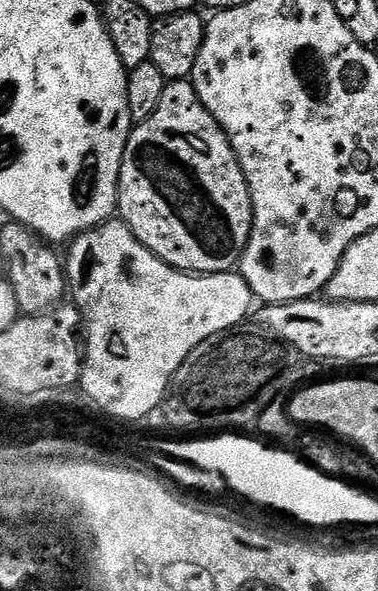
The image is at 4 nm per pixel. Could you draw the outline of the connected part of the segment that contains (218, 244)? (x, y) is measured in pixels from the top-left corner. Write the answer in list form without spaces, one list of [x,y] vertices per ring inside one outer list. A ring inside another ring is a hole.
[[[170,80],[163,90],[163,99],[159,101],[159,106],[155,106],[155,114],[151,118],[140,121],[129,133],[129,141],[123,150],[123,162],[119,170],[119,186],[117,187],[117,212],[120,219],[135,234],[135,238],[151,254],[155,254],[163,262],[167,262],[171,267],[177,268],[181,272],[192,272],[194,274],[212,274],[214,272],[232,272],[240,265],[241,255],[251,238],[253,229],[253,203],[251,194],[247,186],[247,178],[237,161],[235,150],[227,138],[227,134],[215,122],[208,110],[199,102],[199,94],[193,88],[189,80]]]

